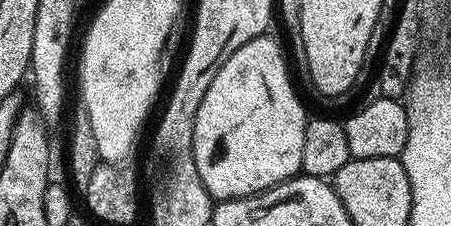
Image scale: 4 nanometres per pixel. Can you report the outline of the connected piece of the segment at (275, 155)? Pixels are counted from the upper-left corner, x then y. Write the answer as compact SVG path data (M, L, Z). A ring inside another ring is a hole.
M264 35L254 37L240 49L231 50L231 54L223 58L223 64L211 74L211 82L192 123L191 153L195 157L201 183L216 202L264 193L282 181L291 180L301 170L301 147L305 147L309 113L303 110L291 86L291 73L287 70L286 60L284 46L282 49L271 35Z

